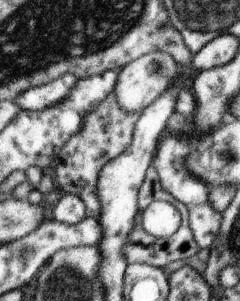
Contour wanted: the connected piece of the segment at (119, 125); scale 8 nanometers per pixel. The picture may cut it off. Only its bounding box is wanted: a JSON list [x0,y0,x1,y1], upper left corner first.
[50,91,140,219]

